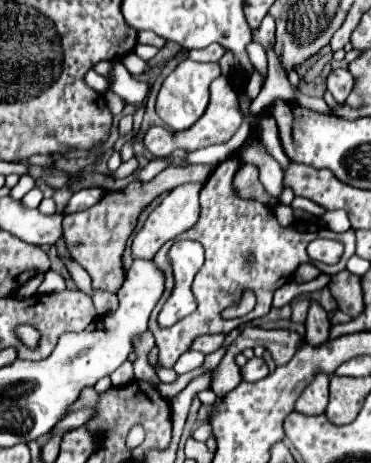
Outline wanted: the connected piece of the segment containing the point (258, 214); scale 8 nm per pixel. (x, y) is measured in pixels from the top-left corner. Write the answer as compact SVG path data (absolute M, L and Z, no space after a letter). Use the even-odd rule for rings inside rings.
M237 149L229 159L225 159L223 163L219 163L215 167L215 171L211 173L211 177L207 179L207 183L201 189L201 217L199 221L181 237L183 239L195 239L205 247L205 263L199 269L199 273L195 275L195 283L193 283L193 293L197 297L197 311L193 311L191 315L187 315L185 319L181 319L179 323L175 323L175 327L159 327L157 325L157 315L165 303L165 299L169 298L174 286L174 278L172 267L169 263L167 254L174 243L171 239L165 243L155 255L155 265L157 265L165 275L165 290L161 298L155 305L151 319L149 319L149 331L153 333L157 347L159 347L159 359L155 365L155 371L159 367L167 367L171 369L177 361L177 357L185 351L191 349L191 343L199 337L199 335L207 335L207 333L229 333L235 327L249 323L257 317L263 317L269 313L271 309L271 299L277 287L281 287L283 283L287 283L291 279L291 273L297 269L297 265L311 261L307 255L307 245L317 239L317 237L325 237L325 239L337 239L345 245L343 257L337 265L325 265L321 261L317 261L317 267L325 273L325 275L335 275L339 271L345 269L347 259L355 253L355 235L353 229L345 231L345 233L333 233L327 227L319 225L317 221L299 221L299 225L291 225L291 227L281 227L273 215L273 211L261 203L261 201L253 201L253 199L243 199L239 197L239 193L233 187L233 177L239 171L239 167L243 165L243 149ZM253 255L253 263L247 263L247 257ZM245 291L253 291L257 295L257 305L251 313L247 313L245 317L239 319L229 319L225 321L221 312L227 306L234 305L243 297Z

